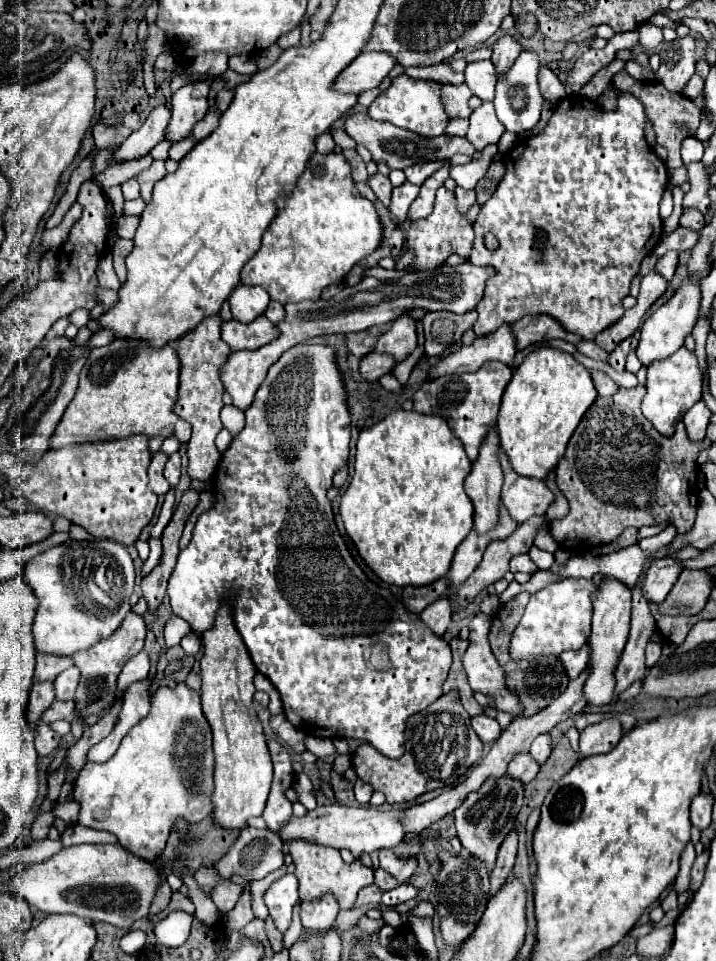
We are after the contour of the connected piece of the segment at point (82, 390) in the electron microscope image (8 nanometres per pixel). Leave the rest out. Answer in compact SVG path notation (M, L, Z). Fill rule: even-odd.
M116 338L102 348L94 348L80 372L78 392L50 440L50 448L126 438L134 432L148 436L176 434L182 444L188 442L192 426L174 412L178 380L180 358L172 344L154 348L140 338Z

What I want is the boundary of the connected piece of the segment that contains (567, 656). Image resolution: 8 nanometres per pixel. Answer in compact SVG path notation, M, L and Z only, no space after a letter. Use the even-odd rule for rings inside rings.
M580 648L578 652L564 652L564 654L560 656L560 662L562 662L562 666L564 666L564 670L566 670L566 676L568 676L570 680L578 678L580 672L586 668L586 656L588 656L586 648Z

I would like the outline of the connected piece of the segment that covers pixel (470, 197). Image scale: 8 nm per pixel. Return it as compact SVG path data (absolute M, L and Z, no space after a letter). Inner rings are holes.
M456 186L456 196L458 196L458 204L460 204L462 212L466 212L466 210L476 202L474 190L466 190L466 188L462 188L462 186Z

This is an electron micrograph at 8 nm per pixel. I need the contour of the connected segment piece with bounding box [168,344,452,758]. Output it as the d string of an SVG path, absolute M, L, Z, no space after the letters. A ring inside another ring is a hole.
M298 344L284 352L278 362L274 362L268 370L268 376L264 384L258 388L254 404L246 410L246 426L244 430L232 440L230 448L222 454L222 460L216 468L218 478L212 478L212 494L214 494L214 504L210 510L206 510L192 532L192 540L186 550L180 552L178 564L170 576L168 582L168 598L172 612L186 620L190 628L198 634L204 630L210 630L214 626L216 614L220 604L230 606L230 614L234 620L234 626L238 634L242 636L250 658L258 672L270 678L270 682L276 686L280 692L280 698L284 702L284 714L292 722L292 726L306 736L326 736L326 738L356 738L362 742L372 744L380 754L388 758L400 758L404 754L404 728L406 720L428 708L436 698L442 696L442 684L448 676L450 664L452 664L452 654L450 646L442 636L436 636L420 618L420 614L408 612L408 608L402 604L400 598L396 598L388 584L382 582L382 592L380 592L380 578L370 578L370 574L354 560L350 548L346 546L344 538L340 536L334 514L332 514L332 504L326 496L328 488L332 486L332 476L346 466L348 462L348 444L350 444L350 414L346 408L346 396L344 396L344 386L340 372L334 362L334 348L332 346L322 346L322 344ZM374 644L384 644L388 648L388 660L382 670L372 668L368 662L368 652Z

